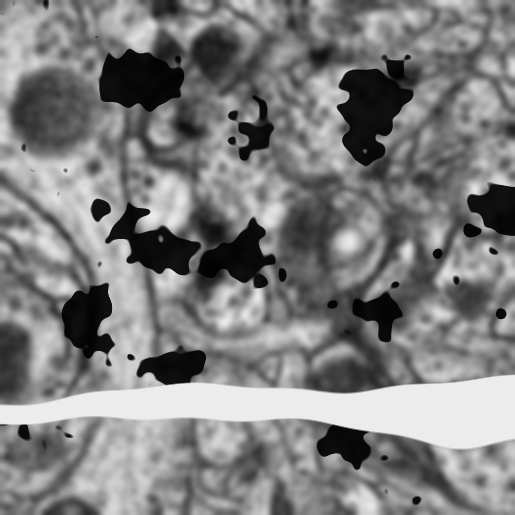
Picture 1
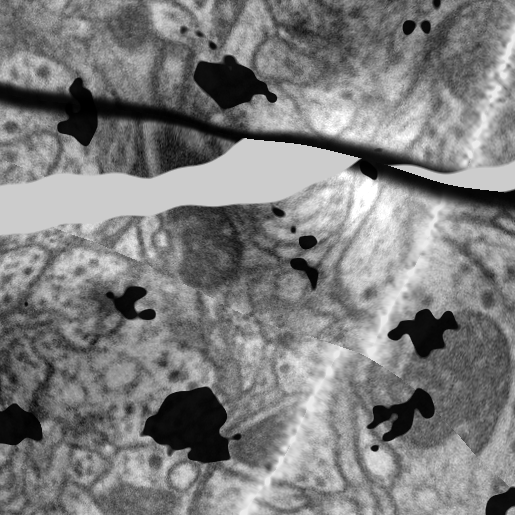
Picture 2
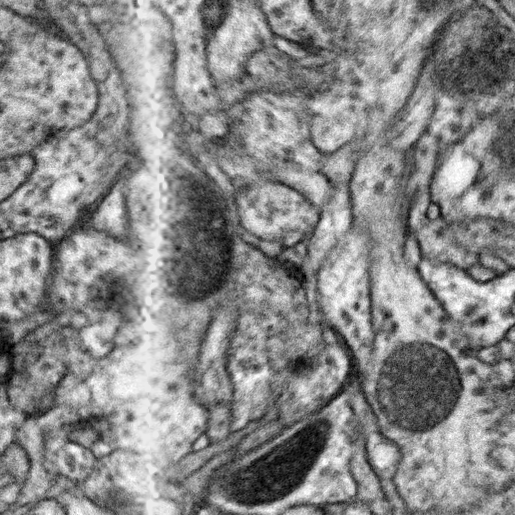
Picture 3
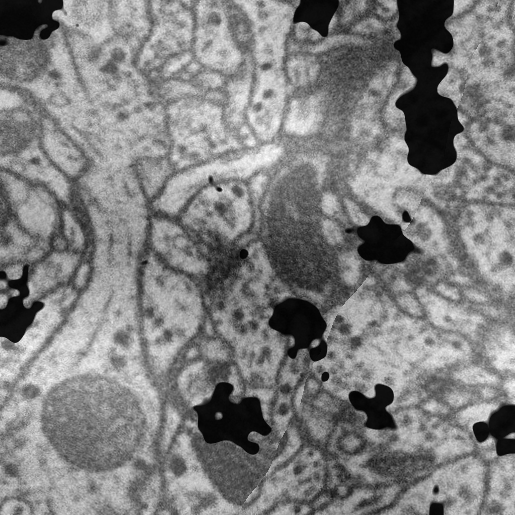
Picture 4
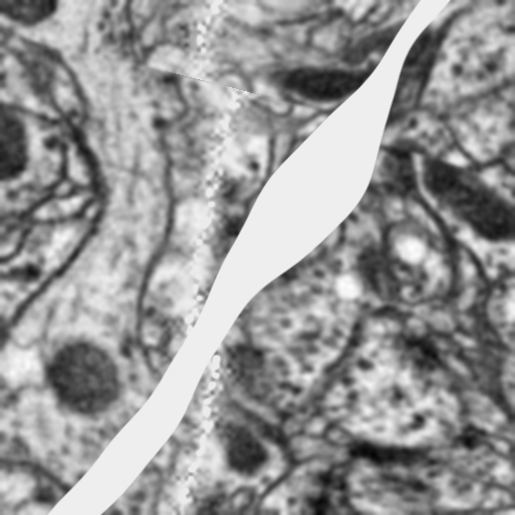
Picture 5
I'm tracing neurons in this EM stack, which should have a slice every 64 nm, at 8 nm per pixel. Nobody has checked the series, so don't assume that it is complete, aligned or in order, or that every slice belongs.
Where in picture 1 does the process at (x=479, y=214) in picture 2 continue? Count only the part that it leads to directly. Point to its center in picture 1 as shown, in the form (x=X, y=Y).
(x=57, y=283)

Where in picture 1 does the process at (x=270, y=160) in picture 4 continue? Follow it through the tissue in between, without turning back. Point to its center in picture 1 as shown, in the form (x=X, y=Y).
(x=310, y=333)

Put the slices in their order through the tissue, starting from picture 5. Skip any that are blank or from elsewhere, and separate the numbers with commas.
5, 1, 4, 3, 2

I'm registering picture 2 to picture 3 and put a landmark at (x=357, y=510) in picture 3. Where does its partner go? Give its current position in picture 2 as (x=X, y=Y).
(x=345, y=508)

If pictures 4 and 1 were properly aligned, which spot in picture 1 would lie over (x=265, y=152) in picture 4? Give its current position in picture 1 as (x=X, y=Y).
(x=290, y=341)

